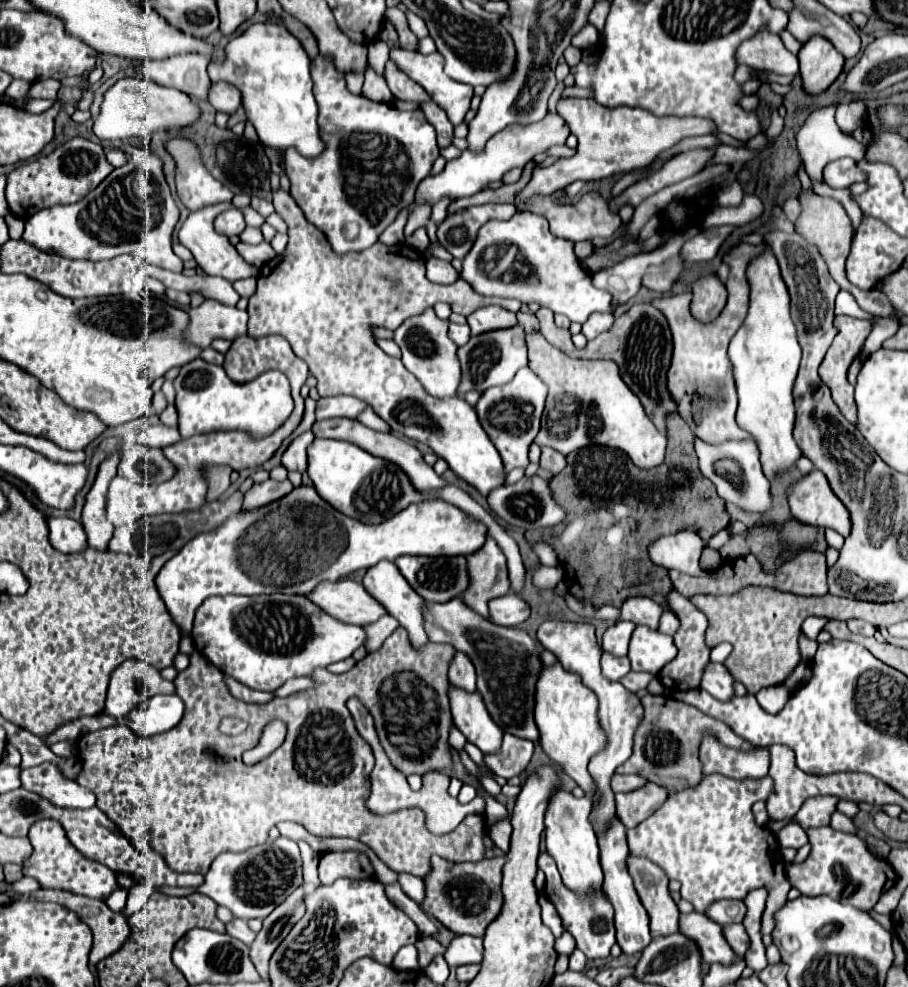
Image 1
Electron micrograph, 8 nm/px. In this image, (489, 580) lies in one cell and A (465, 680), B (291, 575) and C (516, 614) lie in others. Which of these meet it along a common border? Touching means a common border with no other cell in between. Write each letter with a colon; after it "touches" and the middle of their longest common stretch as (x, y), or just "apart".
A: apart
B: touches (478, 549)
C: touches (493, 599)

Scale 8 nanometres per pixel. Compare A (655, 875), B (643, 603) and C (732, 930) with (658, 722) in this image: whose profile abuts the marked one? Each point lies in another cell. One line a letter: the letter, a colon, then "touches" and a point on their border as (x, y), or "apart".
A: apart
B: apart
C: apart

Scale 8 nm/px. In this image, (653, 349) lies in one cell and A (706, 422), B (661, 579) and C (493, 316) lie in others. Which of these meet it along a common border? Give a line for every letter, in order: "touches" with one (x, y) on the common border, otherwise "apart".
A: touches (671, 355)
B: touches (666, 420)
C: apart

